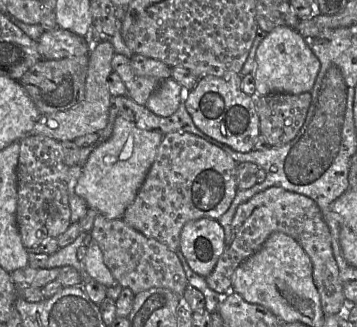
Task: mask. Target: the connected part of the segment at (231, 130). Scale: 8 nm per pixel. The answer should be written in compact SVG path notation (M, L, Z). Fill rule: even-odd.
M237 73L199 78L195 86L186 91L185 107L195 126L206 135L238 152L249 152L260 134L259 116L255 99L242 90L242 77Z

